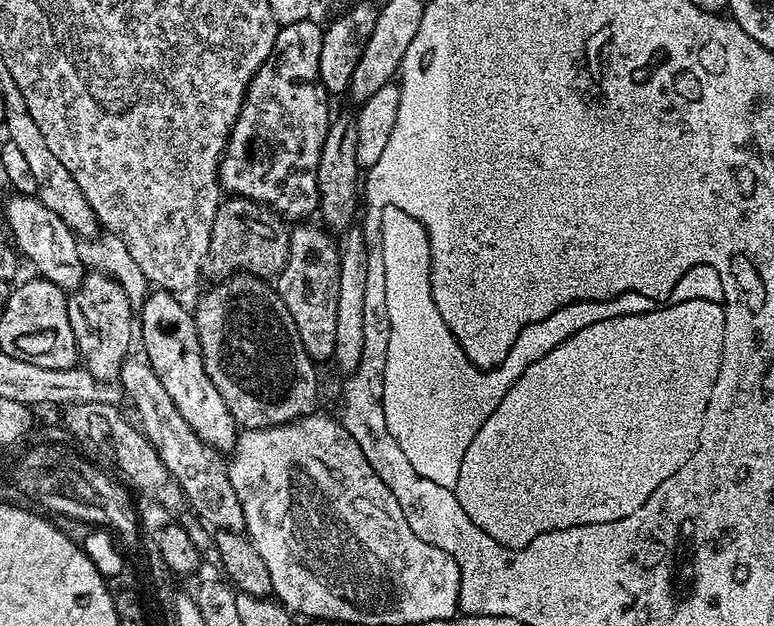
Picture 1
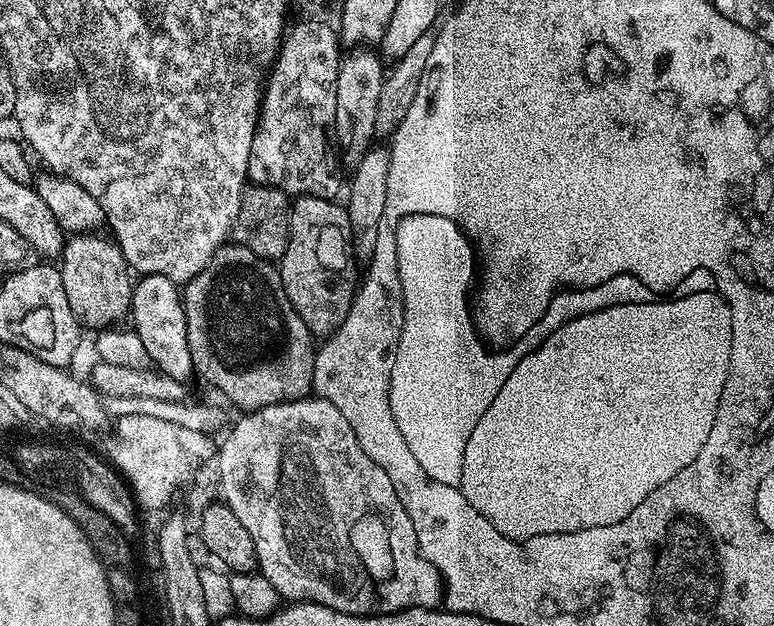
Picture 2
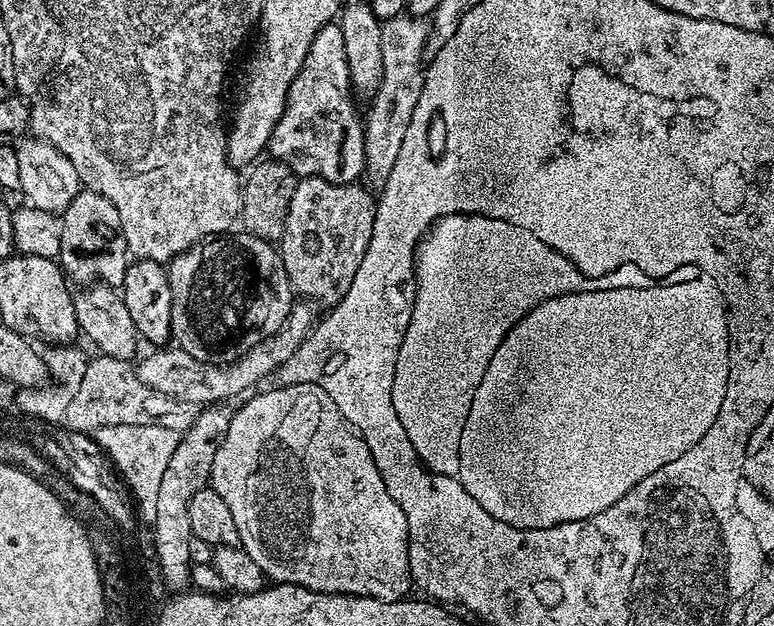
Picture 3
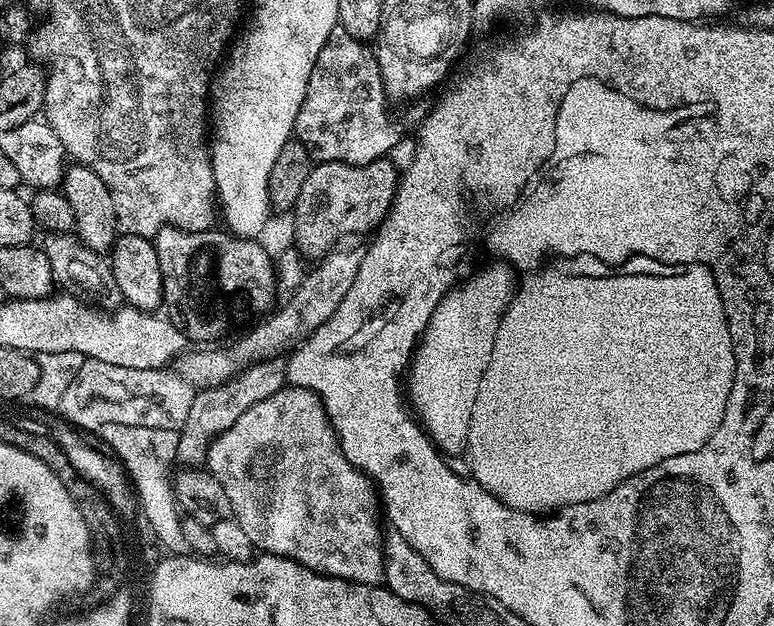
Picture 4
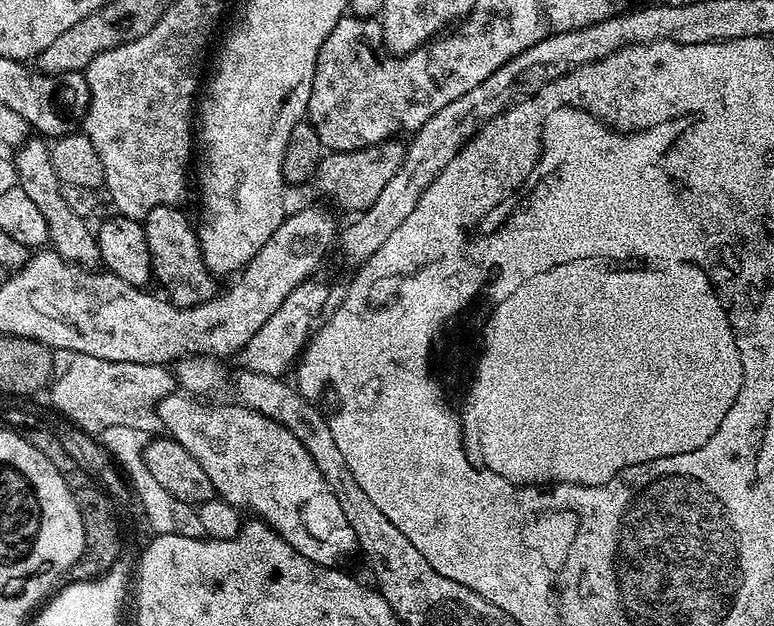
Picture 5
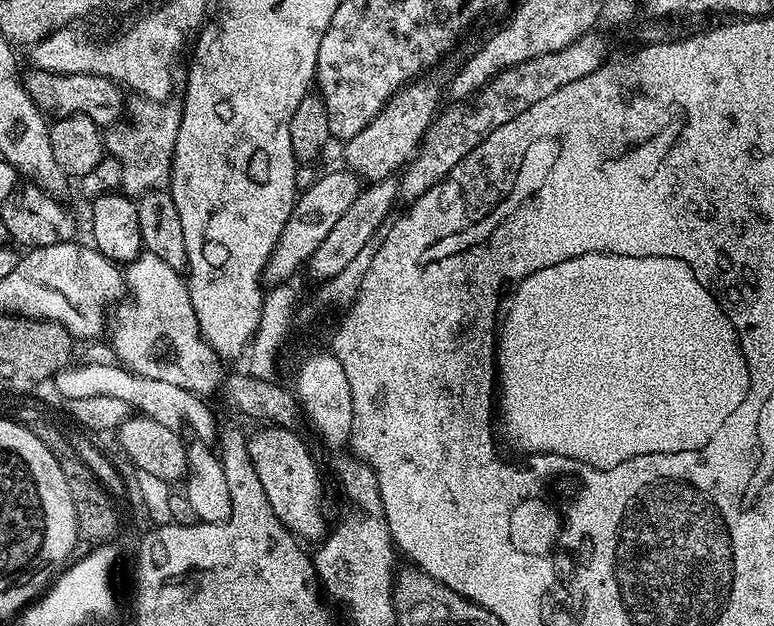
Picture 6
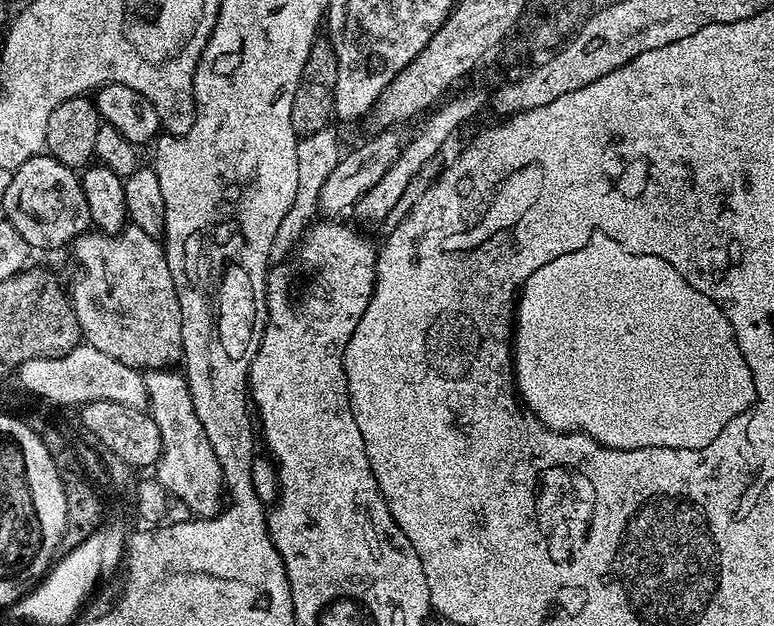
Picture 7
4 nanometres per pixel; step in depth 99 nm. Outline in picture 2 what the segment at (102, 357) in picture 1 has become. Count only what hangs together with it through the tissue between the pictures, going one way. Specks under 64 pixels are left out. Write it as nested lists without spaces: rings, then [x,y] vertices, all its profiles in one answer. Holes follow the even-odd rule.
[[[100,234],[69,235],[58,257],[58,271],[66,302],[77,321],[105,320],[105,325],[112,326],[129,315],[134,276],[120,253],[120,245],[107,235],[96,235]]]

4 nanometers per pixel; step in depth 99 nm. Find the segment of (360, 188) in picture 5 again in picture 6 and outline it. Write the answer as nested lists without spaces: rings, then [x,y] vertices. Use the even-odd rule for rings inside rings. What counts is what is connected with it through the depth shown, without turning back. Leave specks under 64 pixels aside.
[[[424,79],[409,80],[390,97],[363,130],[358,130],[354,138],[343,141],[347,171],[353,172],[364,182],[384,180],[388,176],[396,176],[416,155],[424,135],[438,115],[440,96],[442,100],[441,85],[439,88],[434,81]]]

